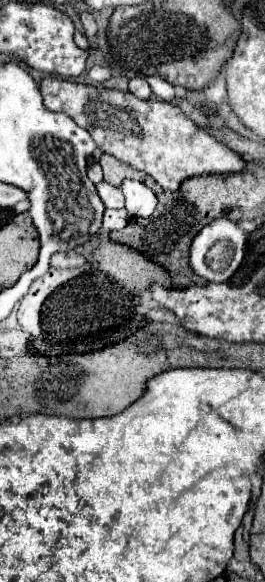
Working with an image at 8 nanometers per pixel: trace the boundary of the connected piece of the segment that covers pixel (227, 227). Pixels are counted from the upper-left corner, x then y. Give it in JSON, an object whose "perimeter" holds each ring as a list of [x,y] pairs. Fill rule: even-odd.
{"perimeter":[[[216,219],[216,221],[208,223],[208,225],[194,237],[194,241],[192,241],[192,245],[190,245],[190,267],[192,267],[192,271],[194,271],[196,275],[208,279],[208,281],[216,281],[216,283],[228,281],[228,279],[234,275],[234,271],[238,269],[238,265],[242,263],[242,259],[244,259],[244,257],[238,257],[238,239],[240,239],[240,251],[244,251],[246,235],[238,229],[238,225],[236,225],[234,221],[230,221],[230,219]],[[222,239],[226,239],[226,241],[232,243],[232,247],[234,247],[234,259],[232,259],[232,263],[228,265],[226,271],[214,273],[214,271],[206,265],[204,257],[206,257],[208,249],[210,249],[216,241],[222,241]]]}

